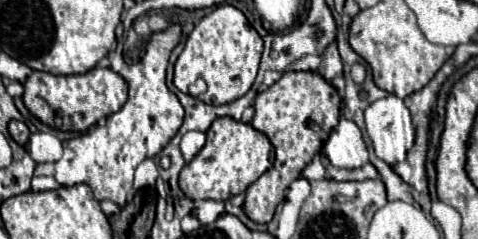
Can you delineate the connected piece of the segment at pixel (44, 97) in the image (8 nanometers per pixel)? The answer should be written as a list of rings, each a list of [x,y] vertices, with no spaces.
[[[93,68],[87,74],[77,76],[31,72],[23,86],[23,102],[27,110],[43,124],[65,132],[87,132],[99,118],[117,112],[127,100],[127,82],[111,68]]]

